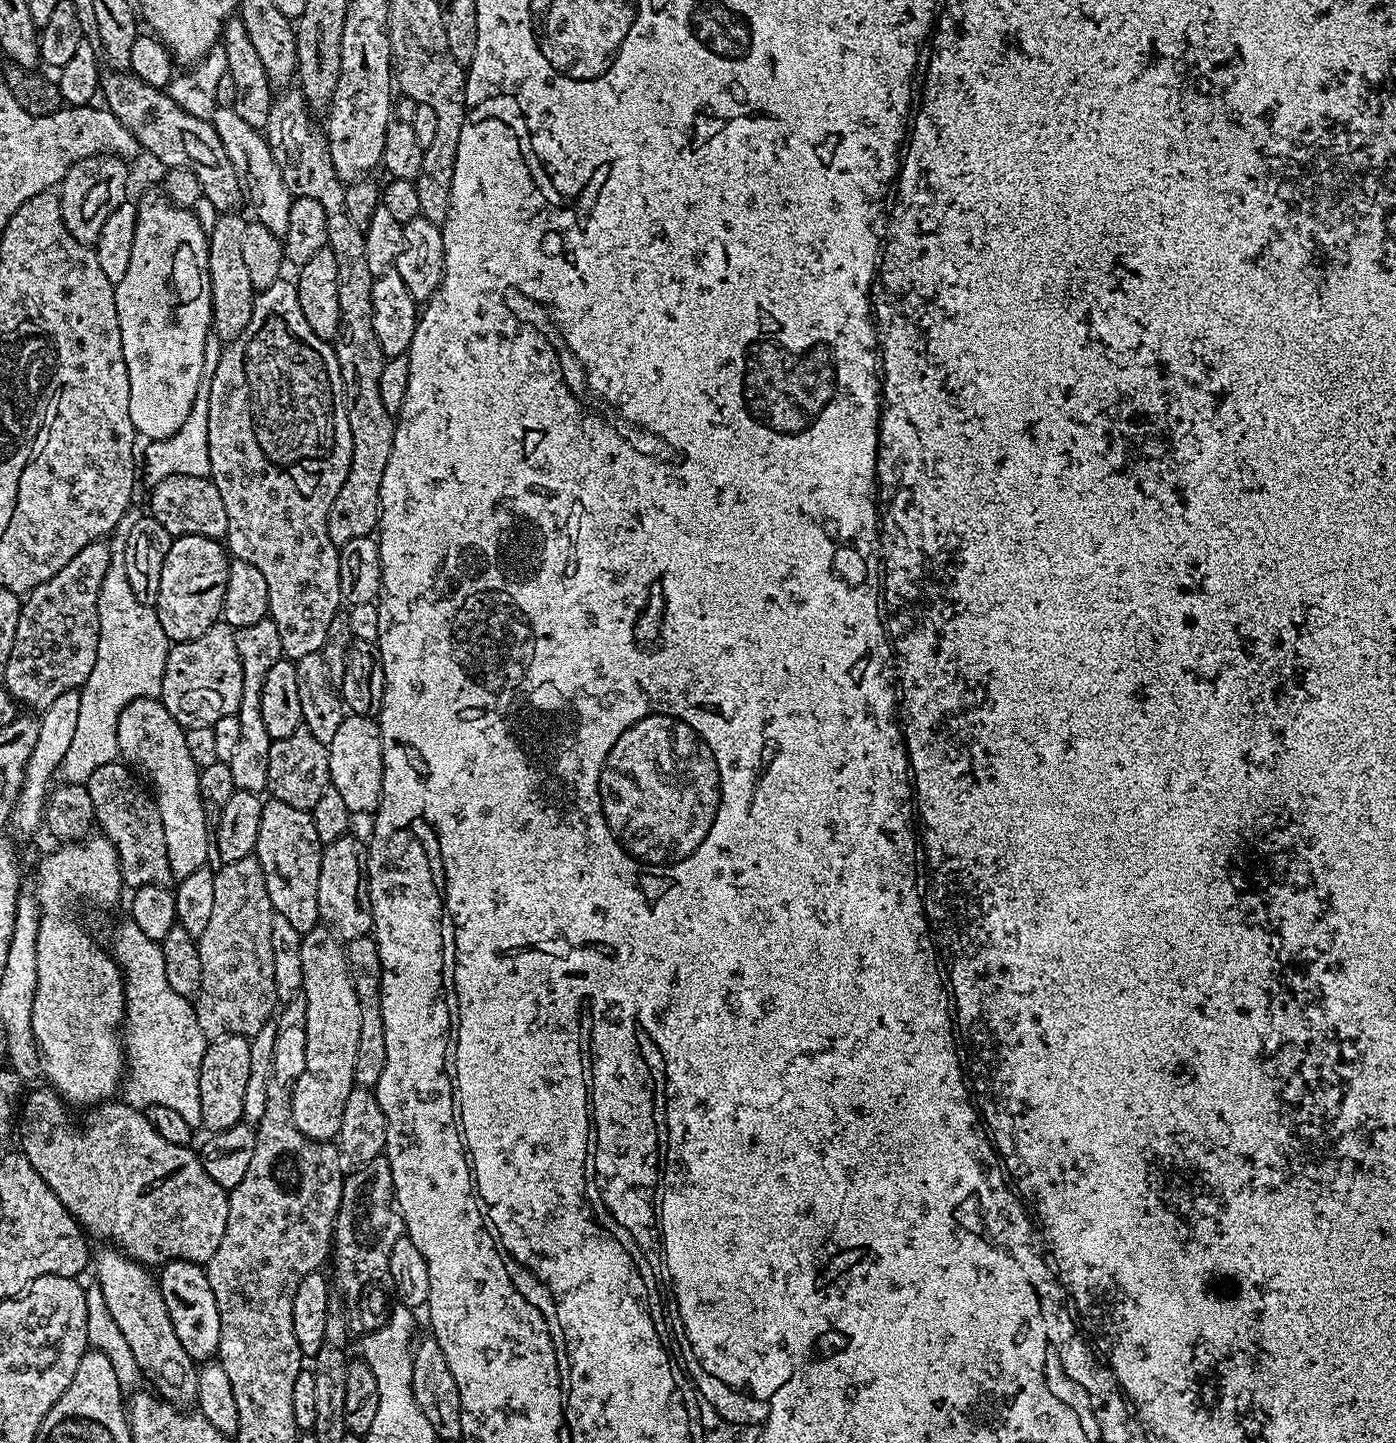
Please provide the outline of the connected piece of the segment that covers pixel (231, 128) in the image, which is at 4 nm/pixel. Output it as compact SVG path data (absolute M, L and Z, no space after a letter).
M218 106L212 114L212 124L215 132L226 150L227 157L241 176L241 181L248 199L254 210L255 221L260 223L275 236L283 238L287 234L290 222L290 208L294 199L292 193L286 189L282 180L282 172L274 159L265 135L256 128L247 125L238 117L236 110L231 107Z

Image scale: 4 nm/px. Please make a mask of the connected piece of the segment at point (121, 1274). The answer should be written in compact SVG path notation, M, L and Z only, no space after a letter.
M104 1246L97 1256L95 1253L94 1260L100 1263L95 1283L100 1285L113 1322L124 1330L126 1344L134 1354L134 1362L138 1362L141 1377L154 1384L155 1391L167 1403L191 1405L198 1394L198 1364L182 1350L182 1342L178 1342L178 1334L174 1334L174 1322L170 1322L170 1314L166 1314L166 1302L153 1273L151 1276L145 1265L112 1246Z

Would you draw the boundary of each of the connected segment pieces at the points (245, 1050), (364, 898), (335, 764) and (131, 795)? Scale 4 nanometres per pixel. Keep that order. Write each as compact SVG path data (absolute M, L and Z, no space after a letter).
M224 1036L205 1047L198 1090L202 1102L202 1125L209 1133L230 1130L244 1120L242 1097L250 1079L250 1040L247 1036Z
M345 834L323 845L322 866L318 874L320 919L341 941L347 942L372 932L372 907L368 889L368 849L363 839Z
M345 715L334 742L328 745L330 786L342 794L346 806L354 814L375 813L382 798L382 738L379 723L370 716Z
M124 762L100 766L90 774L87 786L90 802L94 802L96 824L118 854L120 882L125 889L135 890L142 886L166 888L173 883L174 877L170 858L166 858L166 830L162 830L162 814L153 793L135 778L133 769Z

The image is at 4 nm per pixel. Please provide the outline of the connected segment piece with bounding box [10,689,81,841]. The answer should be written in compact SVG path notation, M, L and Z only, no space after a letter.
M79 689L67 691L58 696L46 709L43 709L41 715L43 717L39 717L38 739L31 750L30 758L27 759L23 785L20 787L20 793L16 799L16 805L12 811L10 821L11 835L17 841L26 840L32 837L39 827L41 829L43 814L48 800L48 784L52 776L54 778L59 771L60 764L66 756L71 740L74 738L75 727L78 726L80 705L81 696Z

